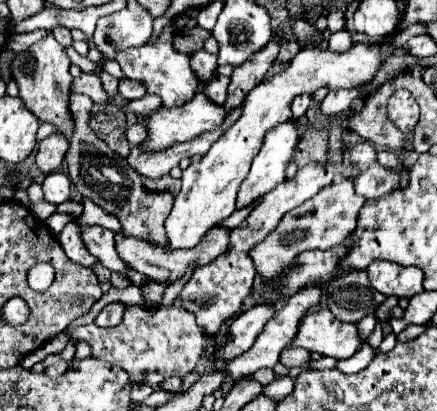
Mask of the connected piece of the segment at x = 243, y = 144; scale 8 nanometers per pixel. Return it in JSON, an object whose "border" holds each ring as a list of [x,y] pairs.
{"border":[[[355,42],[353,48],[349,52],[331,52],[331,50],[323,50],[323,48],[303,48],[291,62],[289,66],[281,72],[281,74],[275,74],[271,80],[265,80],[261,82],[259,86],[255,86],[245,102],[241,104],[241,116],[239,120],[229,128],[225,130],[225,134],[211,146],[211,150],[199,160],[199,162],[193,162],[187,170],[183,170],[183,176],[181,176],[181,190],[175,198],[175,204],[173,204],[173,210],[165,222],[165,228],[167,228],[167,238],[169,238],[169,244],[173,250],[177,248],[193,248],[199,244],[201,236],[215,224],[223,222],[225,218],[229,218],[233,212],[235,212],[235,202],[237,202],[237,192],[251,168],[251,162],[253,158],[257,156],[261,144],[263,144],[263,138],[265,134],[269,132],[269,128],[285,122],[285,120],[291,120],[291,114],[289,114],[289,108],[291,108],[291,102],[297,94],[313,94],[317,88],[321,86],[327,86],[329,90],[339,90],[339,88],[359,88],[367,82],[373,80],[373,76],[377,74],[379,70],[379,50],[381,44],[359,44]]]}

